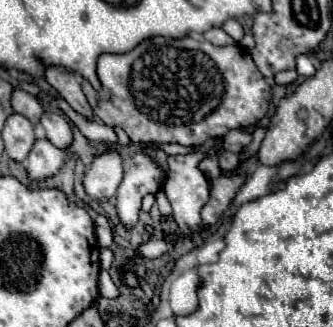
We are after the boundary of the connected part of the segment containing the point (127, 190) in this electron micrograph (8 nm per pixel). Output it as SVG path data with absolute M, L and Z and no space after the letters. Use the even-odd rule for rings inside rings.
M139 151L125 161L125 177L117 191L117 213L125 227L133 227L137 223L141 199L147 193L157 193L163 181L165 173L145 151Z

